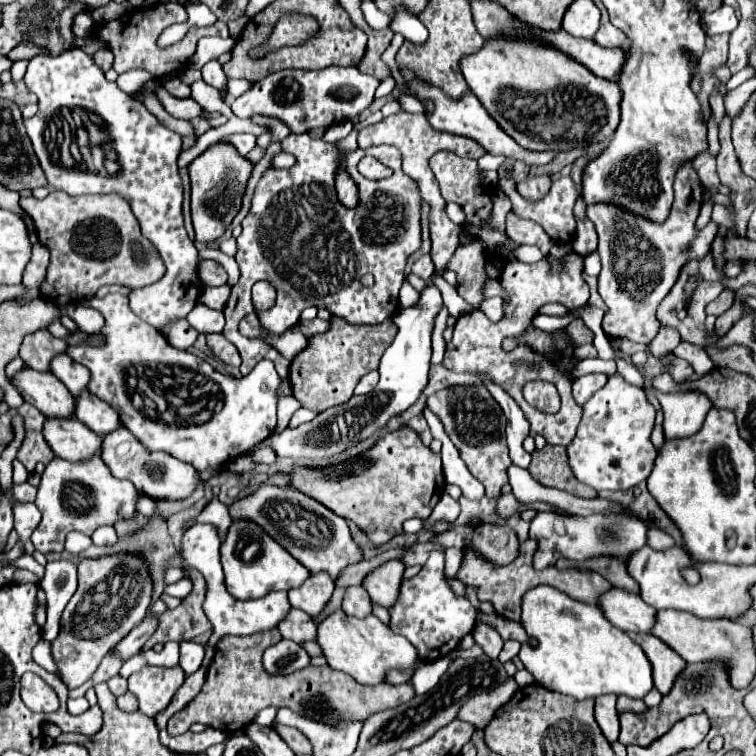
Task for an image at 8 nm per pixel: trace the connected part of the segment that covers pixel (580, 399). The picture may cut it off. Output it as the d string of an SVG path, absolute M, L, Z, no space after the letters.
M585 374L581 378L573 380L573 398L579 406L587 402L589 396L593 396L599 388L603 388L607 382L607 376L603 374Z

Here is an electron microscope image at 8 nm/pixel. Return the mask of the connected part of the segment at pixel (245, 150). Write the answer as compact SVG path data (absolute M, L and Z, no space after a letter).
M231 134L231 136L227 136L227 140L233 142L233 146L235 146L243 156L247 156L247 154L257 146L257 136L253 136L253 134Z

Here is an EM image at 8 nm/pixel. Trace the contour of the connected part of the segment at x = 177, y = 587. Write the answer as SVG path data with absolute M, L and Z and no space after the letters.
M183 578L183 580L175 582L175 584L165 586L163 594L169 594L169 596L175 596L175 598L181 598L181 600L183 600L183 598L185 598L185 596L191 592L191 588L193 588L191 580L189 580L189 578Z

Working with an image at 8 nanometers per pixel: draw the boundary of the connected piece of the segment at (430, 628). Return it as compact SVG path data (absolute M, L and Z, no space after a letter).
M431 552L425 566L411 580L401 582L401 598L391 610L391 630L405 636L413 646L417 646L421 660L433 662L455 650L465 634L475 626L473 604L457 596L445 576L445 556L441 552Z

